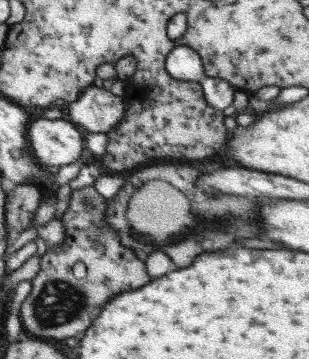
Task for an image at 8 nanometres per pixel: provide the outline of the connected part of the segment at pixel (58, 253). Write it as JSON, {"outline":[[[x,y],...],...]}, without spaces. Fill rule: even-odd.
{"outline":[[[93,185],[86,186],[72,191],[69,204],[61,219],[66,225],[66,239],[60,247],[48,249],[41,256],[40,271],[31,280],[31,293],[20,305],[22,325],[32,336],[64,339],[84,333],[108,299],[120,291],[138,289],[150,281],[145,261],[140,260],[130,248],[120,245],[120,235],[103,220],[108,197],[96,193]],[[76,263],[86,267],[82,280],[76,279],[72,272]]]}

